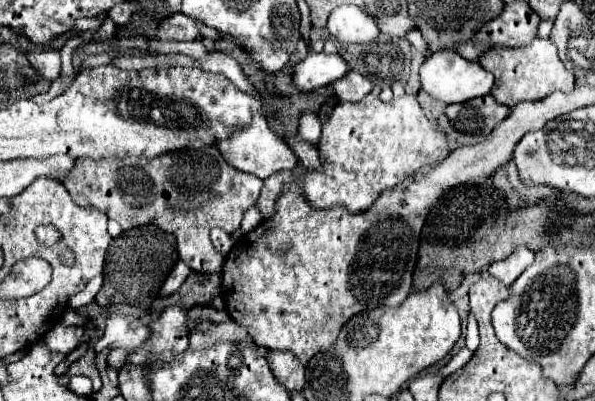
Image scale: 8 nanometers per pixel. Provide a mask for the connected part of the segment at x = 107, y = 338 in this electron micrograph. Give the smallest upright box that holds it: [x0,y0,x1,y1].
[94,316,150,354]

